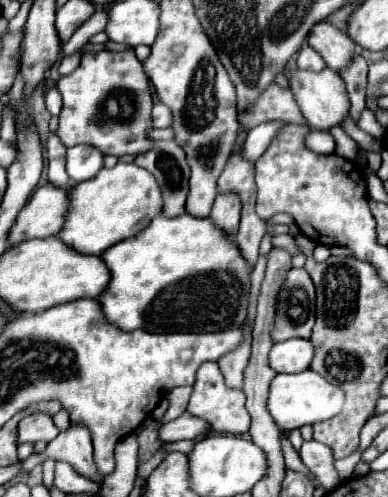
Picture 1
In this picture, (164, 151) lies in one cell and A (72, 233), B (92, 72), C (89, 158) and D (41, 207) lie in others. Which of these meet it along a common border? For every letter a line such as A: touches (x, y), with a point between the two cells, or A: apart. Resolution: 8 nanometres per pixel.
A: touches (155, 180)
B: touches (146, 152)
C: apart
D: apart

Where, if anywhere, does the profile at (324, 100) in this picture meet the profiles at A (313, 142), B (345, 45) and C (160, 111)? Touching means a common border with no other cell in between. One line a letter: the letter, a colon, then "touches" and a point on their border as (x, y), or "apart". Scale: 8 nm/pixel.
A: touches (319, 131)
B: touches (332, 70)
C: apart

